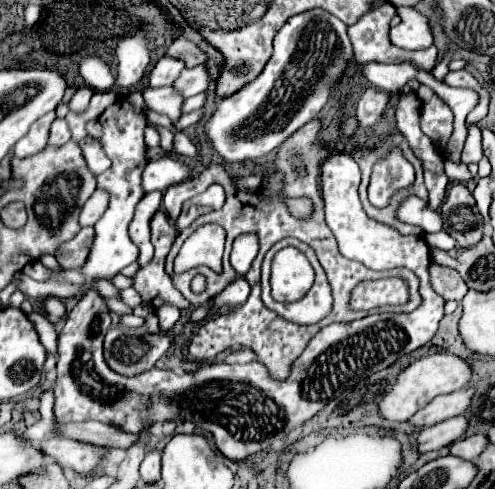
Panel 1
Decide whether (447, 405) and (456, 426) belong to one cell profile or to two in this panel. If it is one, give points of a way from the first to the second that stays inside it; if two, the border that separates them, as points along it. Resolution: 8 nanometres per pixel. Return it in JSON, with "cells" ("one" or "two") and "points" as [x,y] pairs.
{"cells":"two","points":[[417,430],[436,425],[441,423],[441,421],[451,419],[451,417],[464,415]]}

